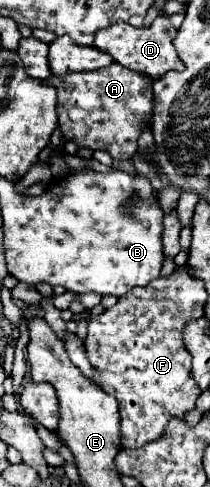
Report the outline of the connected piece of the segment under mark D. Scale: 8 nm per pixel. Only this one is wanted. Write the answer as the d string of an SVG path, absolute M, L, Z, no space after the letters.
M157 17L149 27L131 27L127 23L113 23L111 27L103 29L103 31L97 31L95 35L95 47L113 55L113 59L117 63L121 63L123 67L129 67L131 71L141 71L145 75L153 75L155 79L165 75L167 71L171 69L181 69L183 67L183 61L179 59L177 51L175 51L175 35L177 31L173 29L173 25L169 23L167 17Z

